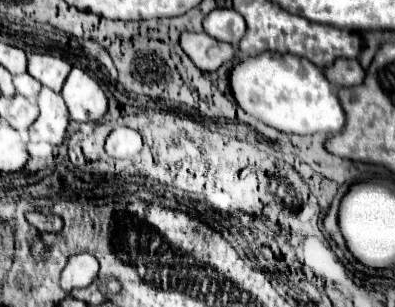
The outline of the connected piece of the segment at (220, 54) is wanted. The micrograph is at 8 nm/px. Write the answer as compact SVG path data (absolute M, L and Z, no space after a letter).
M182 34L182 48L204 72L216 72L224 64L232 64L236 56L232 44L218 42L208 34Z

